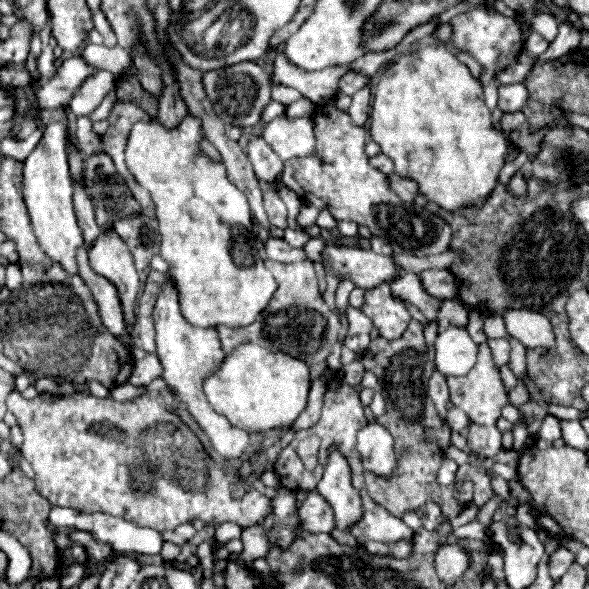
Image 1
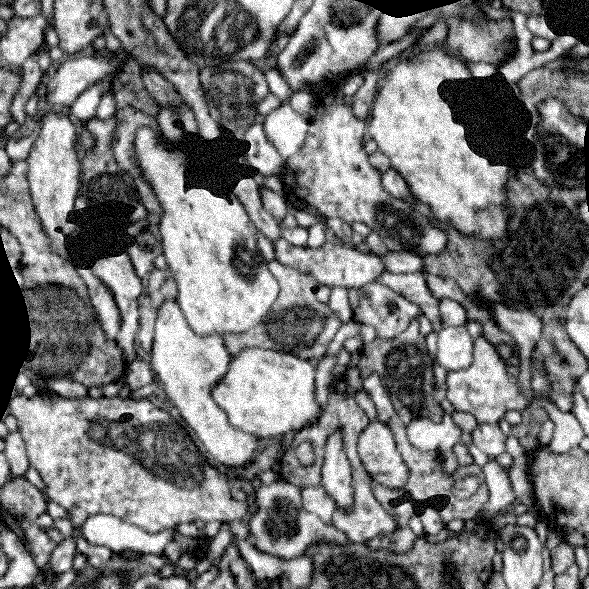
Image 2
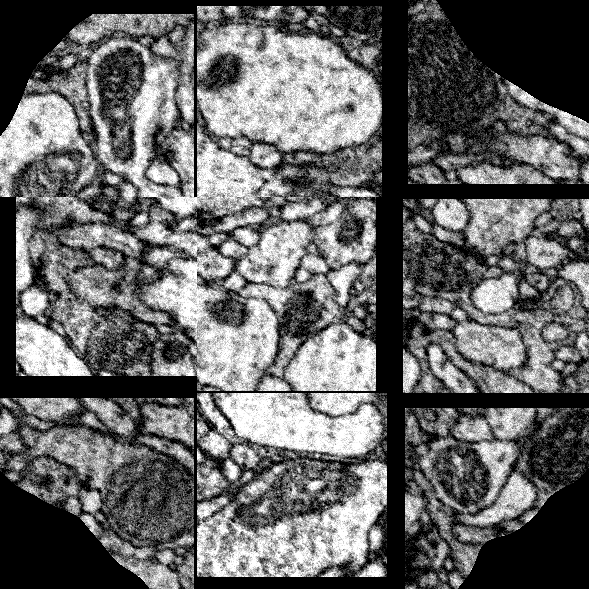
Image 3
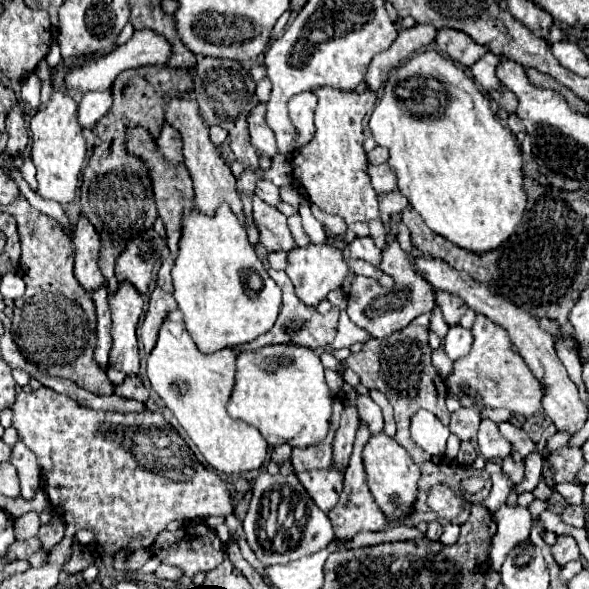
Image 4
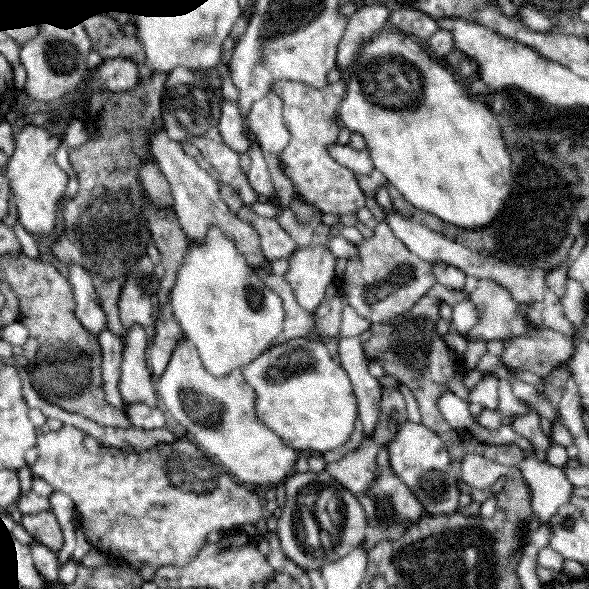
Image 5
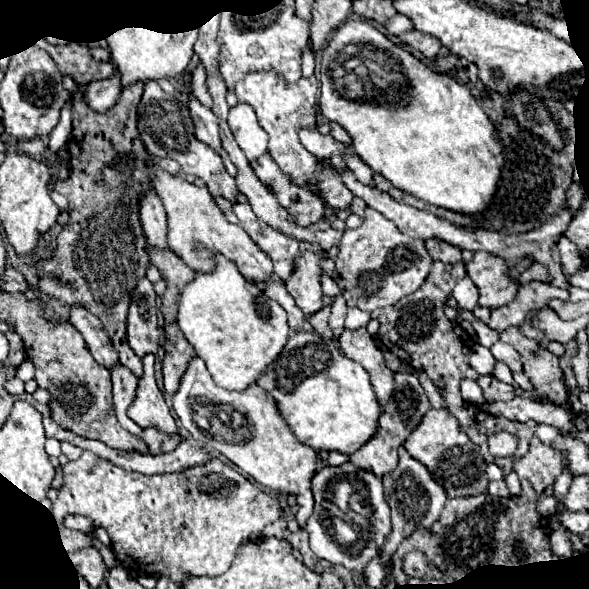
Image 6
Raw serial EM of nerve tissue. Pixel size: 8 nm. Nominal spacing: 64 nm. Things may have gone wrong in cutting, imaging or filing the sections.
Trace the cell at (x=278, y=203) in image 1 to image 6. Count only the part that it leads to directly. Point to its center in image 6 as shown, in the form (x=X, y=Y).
(x=165, y=123)

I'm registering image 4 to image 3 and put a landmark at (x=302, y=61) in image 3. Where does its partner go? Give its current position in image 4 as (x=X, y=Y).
(x=482, y=145)

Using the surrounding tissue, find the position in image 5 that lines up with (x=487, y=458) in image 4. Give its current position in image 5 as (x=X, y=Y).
(x=511, y=424)

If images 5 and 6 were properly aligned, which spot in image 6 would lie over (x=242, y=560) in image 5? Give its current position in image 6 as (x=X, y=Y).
(x=276, y=565)

